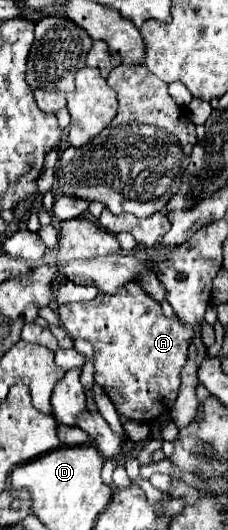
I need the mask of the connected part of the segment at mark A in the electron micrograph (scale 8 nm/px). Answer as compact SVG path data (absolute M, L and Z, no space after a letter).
M138 283L126 285L124 289L120 289L120 291L114 293L114 295L102 295L102 293L98 293L96 299L86 301L86 303L62 305L62 307L58 309L58 315L60 315L62 327L68 331L68 335L70 335L72 339L86 339L86 341L92 343L92 347L94 347L94 381L106 391L106 395L110 397L110 401L114 403L114 407L116 407L118 413L122 413L122 415L126 415L126 417L130 417L130 419L134 419L134 421L152 421L152 419L156 419L158 415L162 415L162 413L166 413L168 409L174 407L174 401L176 401L178 389L180 389L180 379L182 379L182 377L180 377L180 371L182 371L182 367L184 367L184 363L186 363L186 357L188 357L188 347L190 347L190 339L192 339L192 329L188 329L188 325L180 325L176 319L166 319L164 313L162 313L160 303L154 301Z

